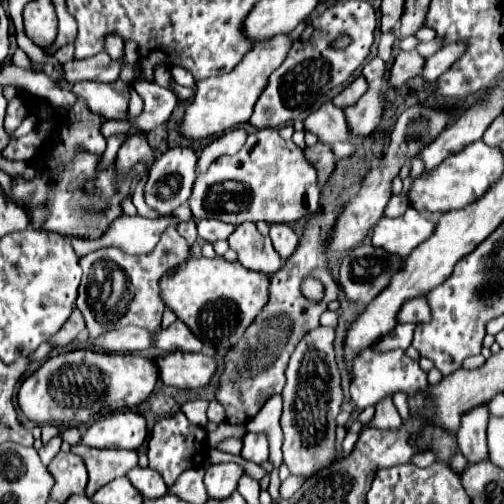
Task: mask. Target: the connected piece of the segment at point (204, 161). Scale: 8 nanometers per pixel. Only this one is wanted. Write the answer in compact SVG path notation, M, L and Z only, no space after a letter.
M234 127L232 131L226 131L224 135L216 137L214 141L210 141L210 143L202 149L202 153L200 153L198 169L196 169L196 171L198 171L198 173L204 173L204 171L210 167L210 163L214 163L218 157L222 157L222 155L226 155L226 153L228 153L228 155L238 153L240 147L244 145L246 137L248 137L246 129Z

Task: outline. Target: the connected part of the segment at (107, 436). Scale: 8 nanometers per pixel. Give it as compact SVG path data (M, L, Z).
M114 411L98 417L82 437L82 443L96 449L138 449L146 439L146 419L136 411Z

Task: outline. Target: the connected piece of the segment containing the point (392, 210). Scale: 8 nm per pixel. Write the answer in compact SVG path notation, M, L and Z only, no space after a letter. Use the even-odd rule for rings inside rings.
M394 195L392 201L388 201L388 207L386 207L386 217L400 217L406 213L406 209L410 207L406 195Z

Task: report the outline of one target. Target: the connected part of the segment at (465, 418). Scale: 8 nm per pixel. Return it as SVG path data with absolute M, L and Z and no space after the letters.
M486 405L472 407L462 415L462 423L460 423L456 437L458 437L462 455L470 463L476 463L476 461L488 457L488 445L486 445L488 417L490 417L490 413L488 413Z

